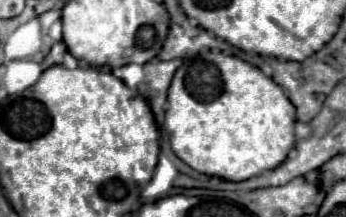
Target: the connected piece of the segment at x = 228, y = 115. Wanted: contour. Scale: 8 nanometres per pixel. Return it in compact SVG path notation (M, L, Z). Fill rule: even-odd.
M216 53L210 59L186 59L174 73L168 89L168 109L164 127L170 135L172 151L194 171L216 175L226 181L246 181L262 171L278 167L288 151L294 147L296 113L284 89L266 77L258 67L238 59Z

